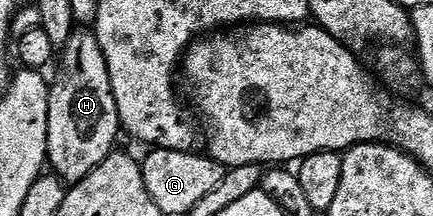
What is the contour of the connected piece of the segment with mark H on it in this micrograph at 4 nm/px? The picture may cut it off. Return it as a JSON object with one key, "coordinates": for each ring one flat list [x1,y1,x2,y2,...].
{"coordinates":[[89,28,74,29,69,42,60,51,56,63,57,75,51,78,49,87,49,123,47,124,47,166,66,184,82,182,109,154,114,153,117,134,122,133,115,96,111,92,111,76,107,72,107,60,103,60,103,48,99,48,96,33]]}

